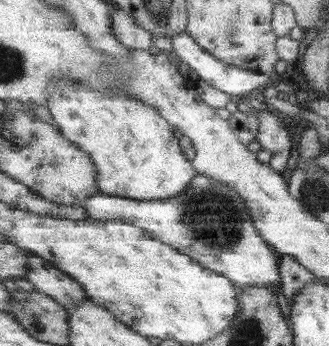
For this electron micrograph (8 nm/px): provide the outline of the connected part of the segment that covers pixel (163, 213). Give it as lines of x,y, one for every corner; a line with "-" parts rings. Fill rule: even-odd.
198,173
196,180
190,184
187,192
176,196
173,200
168,198
167,200
141,201
99,192
86,202
82,202
81,206
85,207
88,217
91,219
99,221
119,220
140,227
147,233
153,234
153,239
175,248
181,254
188,255
212,272
225,275
225,278
229,278
237,287
242,289
253,287
275,289
281,283
279,255
271,248
267,240
259,235
259,231
253,223
253,215
248,211
248,206
243,197
238,193
238,190
222,182
217,182
204,174

